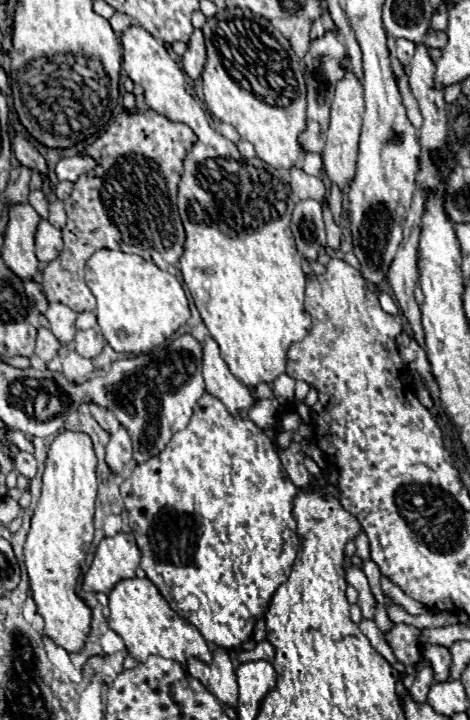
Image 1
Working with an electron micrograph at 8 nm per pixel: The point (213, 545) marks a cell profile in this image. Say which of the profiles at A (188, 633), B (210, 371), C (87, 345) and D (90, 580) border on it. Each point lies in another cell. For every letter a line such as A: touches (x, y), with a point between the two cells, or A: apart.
A: touches (176, 611)
B: touches (221, 401)
C: apart
D: touches (139, 550)

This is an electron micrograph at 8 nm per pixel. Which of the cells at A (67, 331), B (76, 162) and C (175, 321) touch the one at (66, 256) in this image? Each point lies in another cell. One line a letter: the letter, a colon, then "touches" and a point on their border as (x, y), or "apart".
A: touches (65, 305)
B: touches (86, 170)
C: touches (84, 271)

